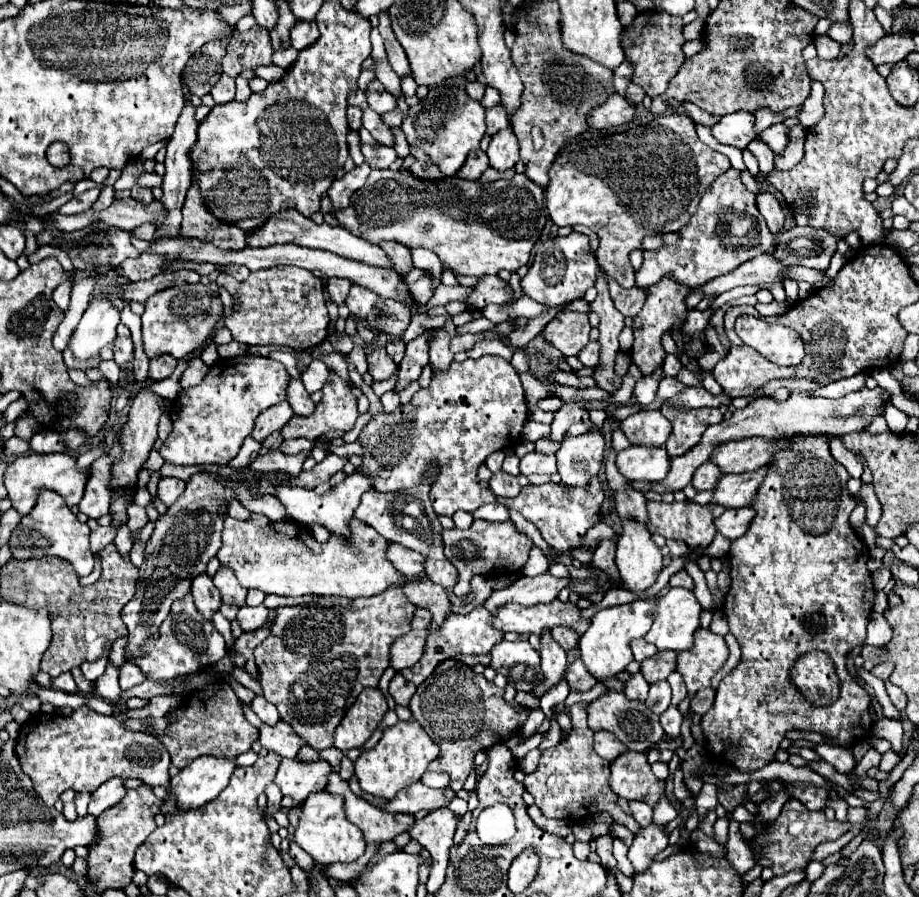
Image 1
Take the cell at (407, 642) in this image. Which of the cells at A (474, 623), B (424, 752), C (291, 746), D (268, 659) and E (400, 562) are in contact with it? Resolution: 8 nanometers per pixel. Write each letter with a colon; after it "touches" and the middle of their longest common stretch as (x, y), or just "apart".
A: touches (420, 657)
B: apart
C: apart
D: touches (392, 645)
E: apart

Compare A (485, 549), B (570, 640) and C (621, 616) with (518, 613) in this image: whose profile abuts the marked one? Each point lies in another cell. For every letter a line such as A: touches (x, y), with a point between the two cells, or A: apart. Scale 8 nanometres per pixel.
A: apart
B: touches (567, 627)
C: touches (586, 629)

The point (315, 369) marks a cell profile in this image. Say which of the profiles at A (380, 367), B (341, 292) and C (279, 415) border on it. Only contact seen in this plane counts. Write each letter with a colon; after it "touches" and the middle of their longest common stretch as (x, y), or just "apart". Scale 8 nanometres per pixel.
A: apart
B: apart
C: apart

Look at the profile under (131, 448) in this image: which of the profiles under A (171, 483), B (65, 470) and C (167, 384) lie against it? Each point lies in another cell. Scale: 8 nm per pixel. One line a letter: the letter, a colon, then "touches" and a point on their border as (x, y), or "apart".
A: apart
B: apart
C: touches (159, 394)

